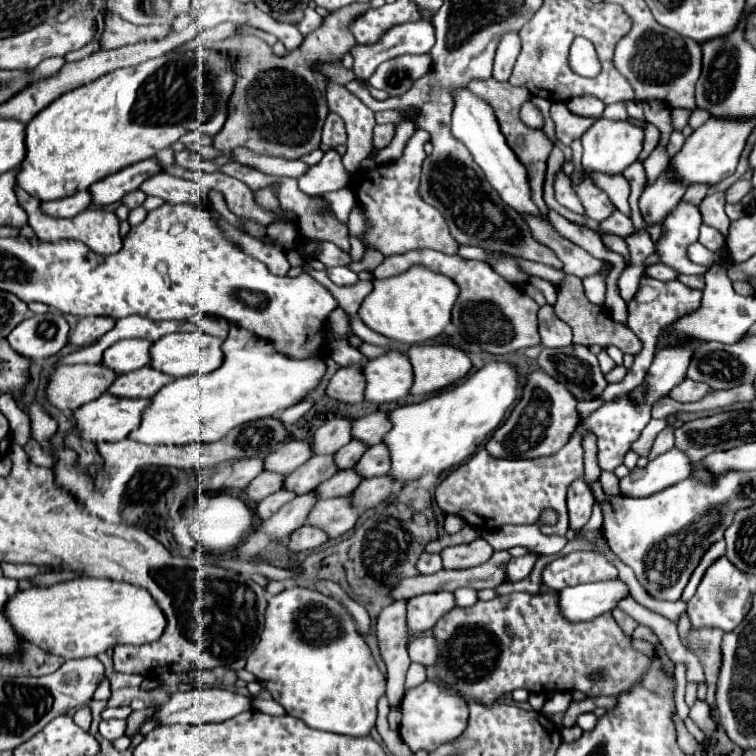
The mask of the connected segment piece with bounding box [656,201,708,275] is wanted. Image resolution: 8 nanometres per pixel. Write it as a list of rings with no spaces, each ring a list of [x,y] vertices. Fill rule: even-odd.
[[[680,201],[680,205],[676,205],[676,209],[664,219],[664,237],[656,245],[656,251],[662,255],[662,263],[684,275],[704,275],[708,267],[694,265],[686,257],[686,247],[698,239],[700,225],[700,209],[692,203]]]

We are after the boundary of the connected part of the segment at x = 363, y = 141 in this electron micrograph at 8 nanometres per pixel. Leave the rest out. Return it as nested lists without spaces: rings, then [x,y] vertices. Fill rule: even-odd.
[[[338,83],[328,85],[326,99],[328,99],[328,109],[344,119],[348,141],[342,163],[350,173],[354,173],[360,169],[362,159],[366,159],[366,155],[370,153],[372,129],[376,125],[374,113],[358,97],[348,93],[348,89],[344,89]]]

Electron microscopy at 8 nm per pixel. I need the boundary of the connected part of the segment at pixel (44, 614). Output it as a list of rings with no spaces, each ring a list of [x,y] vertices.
[[[82,577],[52,587],[18,591],[6,605],[6,617],[18,635],[26,637],[28,643],[64,659],[96,657],[120,643],[152,643],[162,635],[166,627],[162,609],[146,589],[104,577]]]

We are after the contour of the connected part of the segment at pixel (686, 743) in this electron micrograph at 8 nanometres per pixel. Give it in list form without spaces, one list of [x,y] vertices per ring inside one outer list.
[[[674,715],[674,721],[676,721],[676,729],[678,729],[678,745],[682,747],[682,751],[684,751],[684,753],[692,755],[692,753],[694,753],[694,749],[698,747],[698,741],[696,741],[696,739],[688,733],[688,729],[680,723],[678,715]]]

